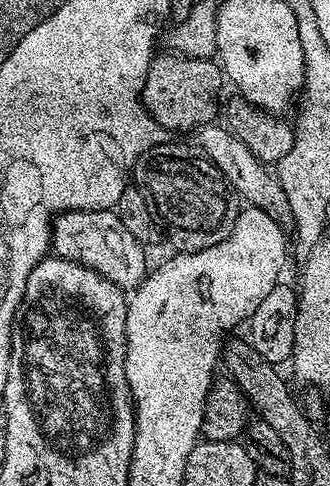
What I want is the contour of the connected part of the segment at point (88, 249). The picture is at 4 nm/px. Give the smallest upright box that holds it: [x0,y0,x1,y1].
[50,209,147,291]

